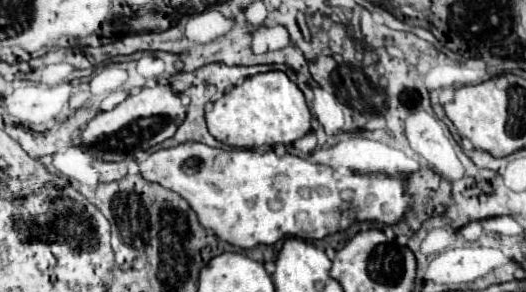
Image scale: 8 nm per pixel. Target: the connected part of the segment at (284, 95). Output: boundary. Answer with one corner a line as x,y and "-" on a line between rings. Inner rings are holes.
270,70
246,78
244,84
234,86
220,100
216,100
212,110
206,114
210,134
218,142
234,148
294,144
312,130
310,122
312,114
306,106
302,90
280,70

